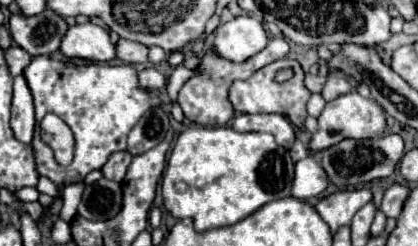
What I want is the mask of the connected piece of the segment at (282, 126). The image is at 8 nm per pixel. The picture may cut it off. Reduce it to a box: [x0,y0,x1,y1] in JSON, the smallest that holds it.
[233,114,295,148]

